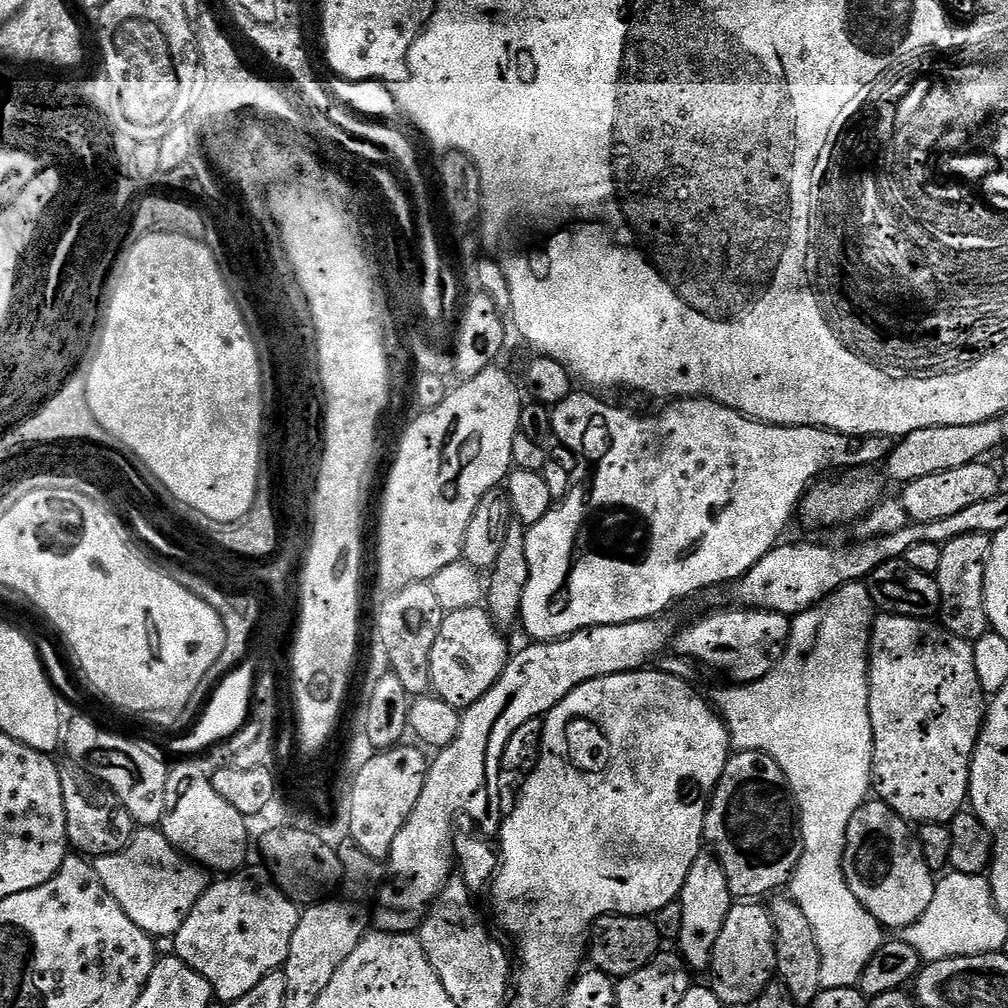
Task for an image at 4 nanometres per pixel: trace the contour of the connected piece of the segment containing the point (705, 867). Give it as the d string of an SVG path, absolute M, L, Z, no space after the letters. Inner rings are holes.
M701 854L694 858L694 866L690 866L690 874L686 874L686 882L682 886L678 901L678 909L680 908L678 955L684 959L689 969L707 969L711 965L718 934L722 934L722 922L726 922L726 914L730 914L733 903L734 897L726 882L726 874L716 861L716 857Z

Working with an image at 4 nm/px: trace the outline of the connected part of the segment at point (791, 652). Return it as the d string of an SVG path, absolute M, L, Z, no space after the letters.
M857 582L848 584L845 588L839 588L838 591L825 598L815 608L803 612L802 615L792 620L792 633L788 636L788 645L784 651L784 656L772 667L770 674L766 674L761 680L755 680L752 684L741 684L733 687L733 692L720 692L717 694L716 700L714 699L714 707L719 712L720 719L728 727L728 737L732 740L733 749L741 752L766 753L770 758L774 758L774 762L778 762L782 774L786 774L788 779L788 788L792 791L792 798L795 800L798 809L800 837L802 838L802 854L798 858L798 866L792 872L790 881L792 892L790 892L790 896L791 899L796 901L796 905L800 907L802 914L806 914L806 918L810 921L810 930L814 930L814 938L818 942L818 950L822 958L821 989L857 987L866 966L872 961L876 951L884 947L886 943L885 929L864 909L862 902L858 902L858 898L854 898L854 894L844 877L844 847L846 846L846 834L850 826L850 818L854 818L854 814L869 799L870 793L873 791L872 723L870 722L870 694L868 693L868 661L870 659L873 623L874 605L868 593L867 583Z

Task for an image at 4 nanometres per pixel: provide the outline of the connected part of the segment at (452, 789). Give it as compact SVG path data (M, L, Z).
M668 618L635 620L629 624L604 624L600 628L590 628L575 632L573 636L565 636L563 640L545 640L532 642L520 653L509 659L502 670L498 682L478 698L469 708L463 709L458 738L450 742L450 746L439 749L428 765L428 777L422 786L422 798L418 798L418 806L406 818L406 826L398 830L398 838L394 838L394 846L386 861L386 879L374 900L374 924L381 932L415 933L428 913L428 909L436 901L436 897L444 888L450 873L453 871L454 835L452 836L452 819L456 812L484 812L488 808L488 784L502 776L500 763L506 750L506 742L510 742L510 734L523 726L525 722L539 720L548 715L554 706L566 698L578 686L603 676L613 676L623 672L638 672L657 659L669 647L674 636L674 627Z

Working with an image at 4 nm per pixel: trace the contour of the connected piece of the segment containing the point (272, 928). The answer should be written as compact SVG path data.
M245 870L237 871L235 874L225 875L217 882L209 883L208 889L198 898L194 910L182 922L177 930L174 943L174 954L186 966L190 966L206 982L210 982L212 995L217 1001L220 1000L224 1006L231 1006L242 994L250 994L262 978L271 972L279 972L283 969L286 958L290 954L290 938L294 938L294 930L300 921L301 909L296 901L292 900L276 883L271 875L256 872L251 876Z

